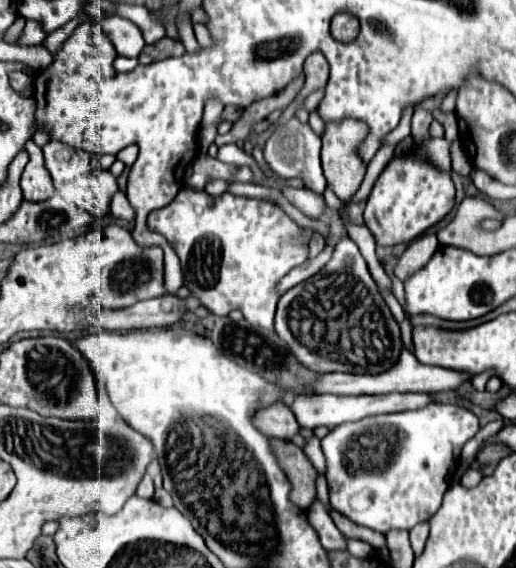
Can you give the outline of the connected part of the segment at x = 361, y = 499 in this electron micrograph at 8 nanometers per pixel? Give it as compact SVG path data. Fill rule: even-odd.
M429 403L421 409L375 415L335 427L321 439L327 459L331 507L351 521L379 533L391 529L409 531L415 525L429 521L441 507L443 495L449 489L449 473L453 475L457 469L463 443L477 431L477 415L449 403ZM369 435L397 435L397 443L389 437L391 449L383 465L377 463L379 449L369 453Z

